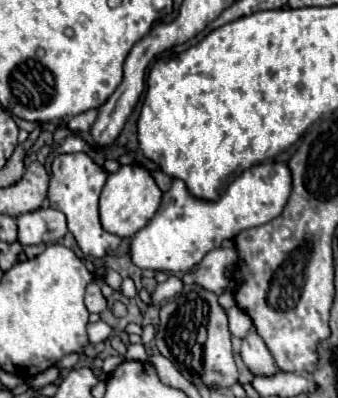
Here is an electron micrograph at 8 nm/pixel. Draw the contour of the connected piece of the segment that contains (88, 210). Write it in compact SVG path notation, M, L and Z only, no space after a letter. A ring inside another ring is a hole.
M63 154L53 160L53 174L49 182L49 202L51 208L61 210L67 218L67 230L73 234L77 246L85 256L103 258L105 254L111 254L119 244L121 238L113 236L103 230L99 222L99 194L107 180L107 174L103 168L99 168L87 154Z

